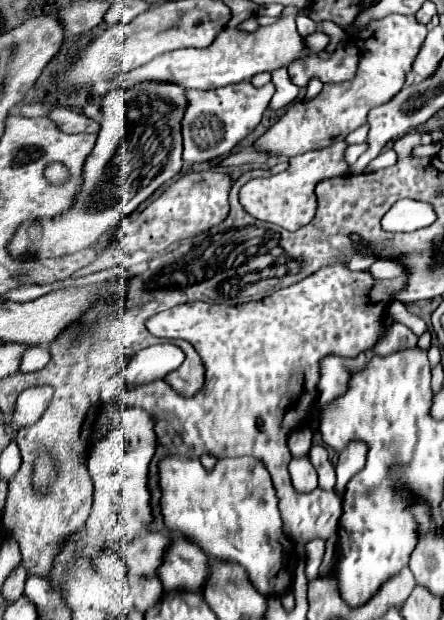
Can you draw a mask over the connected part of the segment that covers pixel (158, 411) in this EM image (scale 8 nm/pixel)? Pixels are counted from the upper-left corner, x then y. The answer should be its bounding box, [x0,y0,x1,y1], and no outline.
[117,260,407,546]

